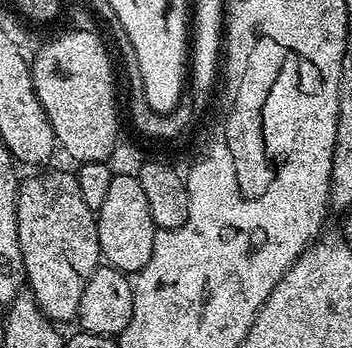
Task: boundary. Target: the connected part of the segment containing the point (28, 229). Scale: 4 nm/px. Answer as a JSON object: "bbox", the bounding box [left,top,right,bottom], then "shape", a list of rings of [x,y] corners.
{"bbox":[16,169,101,322],"shape":[[[55,169],[20,184],[16,213],[17,239],[24,257],[29,292],[48,320],[74,322],[79,315],[85,283],[89,283],[93,271],[101,264],[96,210],[81,199],[81,187],[77,187],[75,173]]]}

